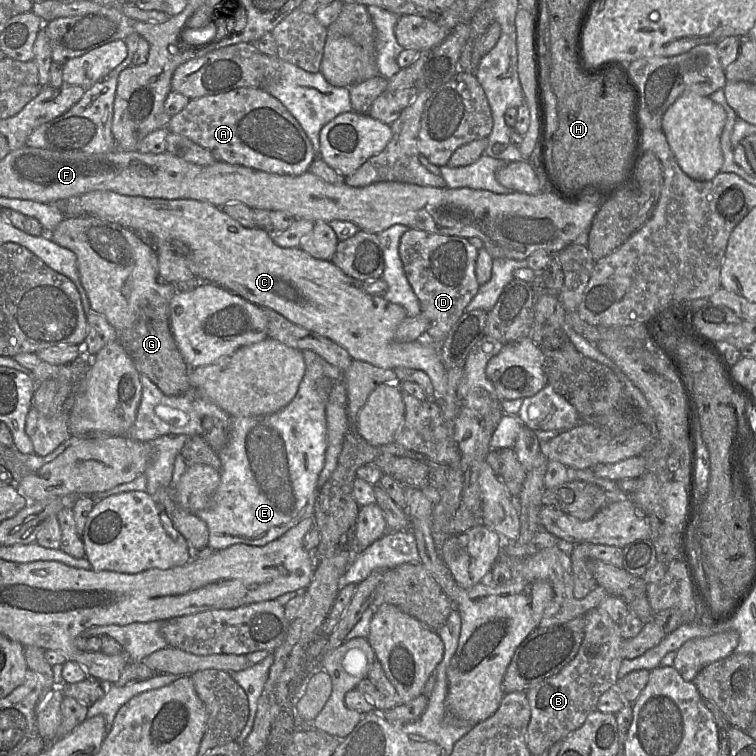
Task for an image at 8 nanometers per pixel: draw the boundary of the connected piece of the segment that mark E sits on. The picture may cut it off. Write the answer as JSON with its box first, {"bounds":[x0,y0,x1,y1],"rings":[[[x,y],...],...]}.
{"bounds":[195,350,334,551],"rings":[[[311,350],[302,351],[305,374],[293,400],[281,410],[262,416],[229,415],[229,440],[218,453],[222,468],[218,487],[209,499],[208,505],[195,514],[207,525],[208,546],[215,551],[234,544],[264,546],[279,539],[301,520],[314,515],[314,505],[319,488],[317,481],[325,464],[328,448],[328,425],[326,403],[334,380],[329,380],[323,370],[321,358]]]}

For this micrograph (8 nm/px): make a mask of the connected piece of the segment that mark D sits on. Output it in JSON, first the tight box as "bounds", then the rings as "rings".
{"bounds":[399,228,480,345],"rings":[[[408,228],[399,243],[399,256],[409,284],[417,296],[421,313],[431,322],[425,339],[440,345],[477,294],[480,284],[475,267],[478,249],[466,238],[444,236]]]}

